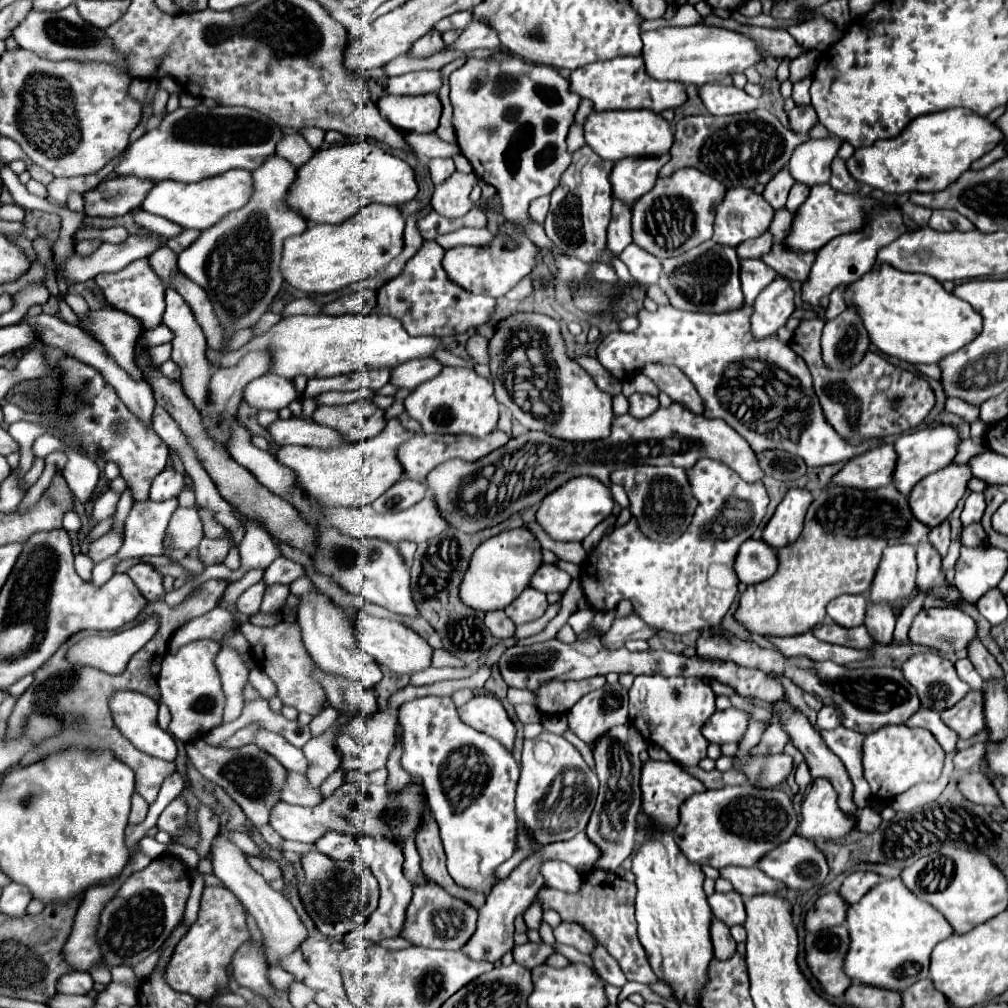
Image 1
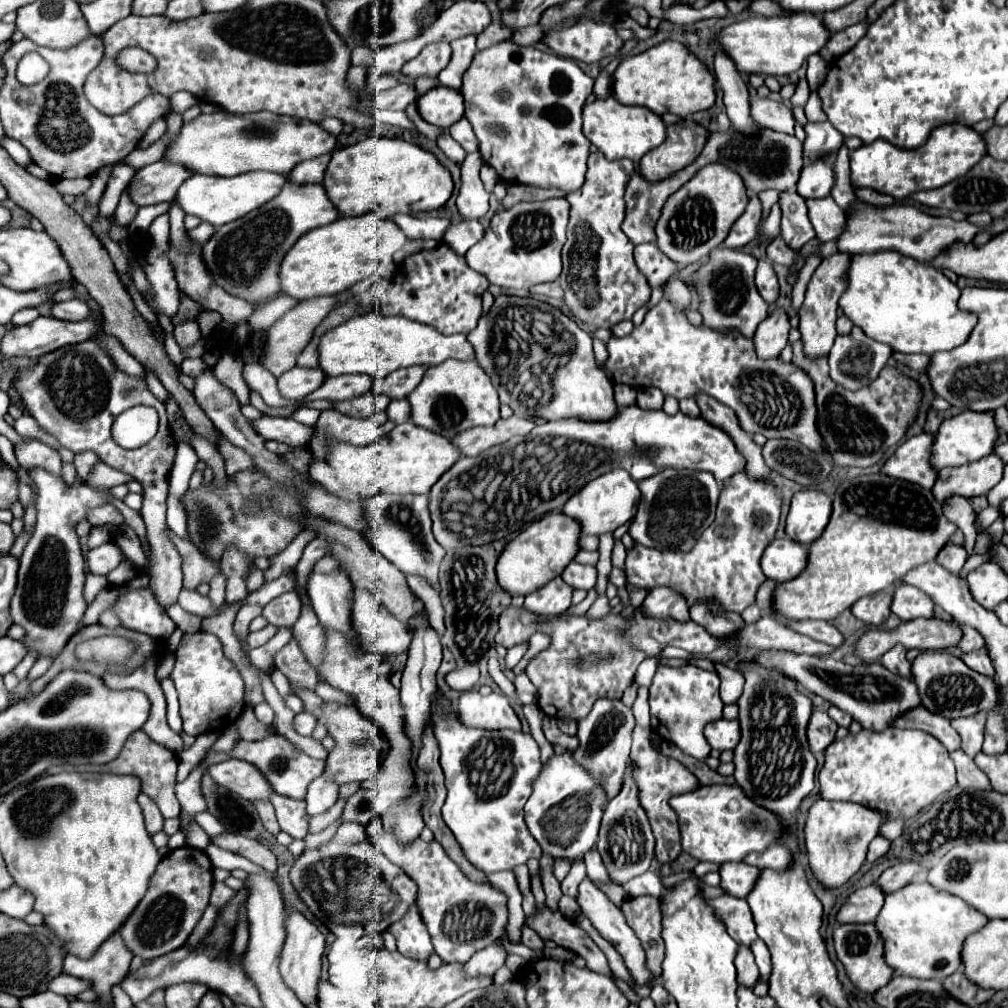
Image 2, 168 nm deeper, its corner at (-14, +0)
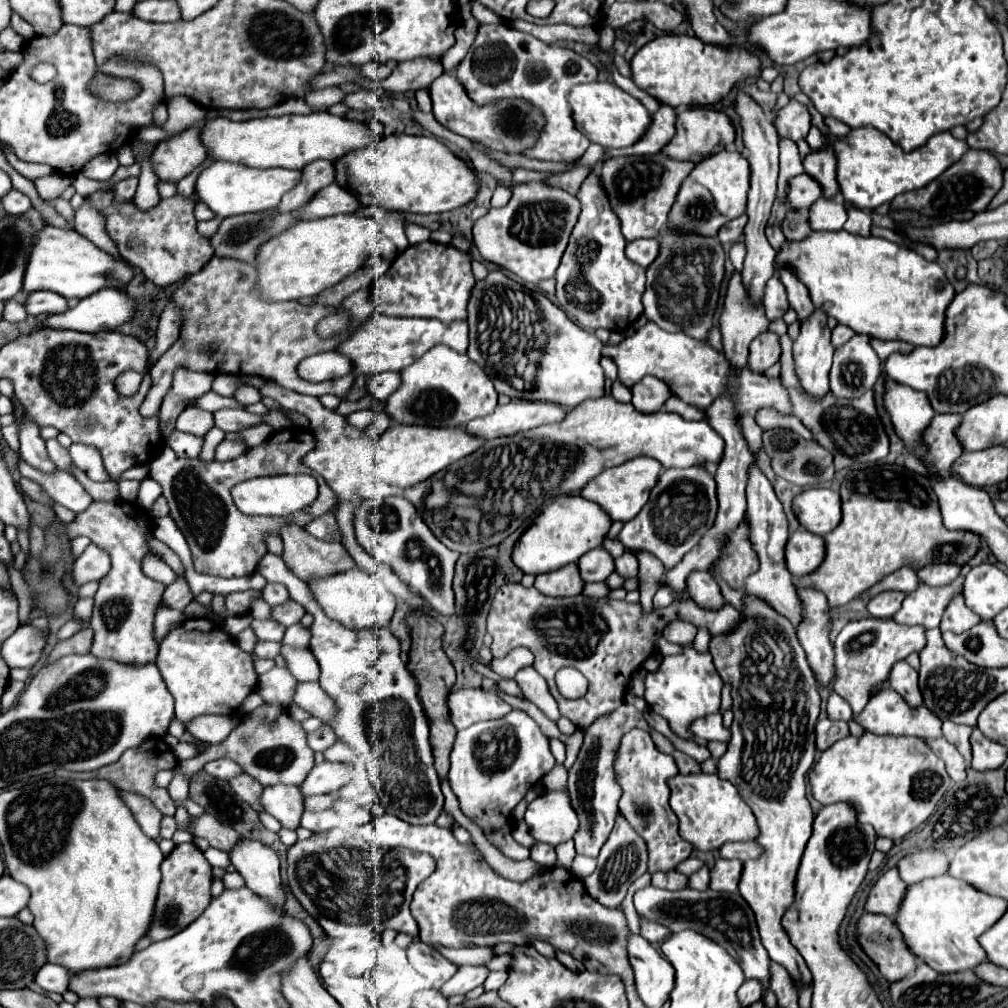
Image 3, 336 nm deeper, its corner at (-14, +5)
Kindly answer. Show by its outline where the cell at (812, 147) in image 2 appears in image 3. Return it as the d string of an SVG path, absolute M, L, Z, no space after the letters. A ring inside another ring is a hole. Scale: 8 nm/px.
M832 148L822 150L822 152L810 152L804 158L804 172L808 176L812 176L820 188L822 188L822 196L832 200L838 196L838 184L836 184L836 156L832 152Z

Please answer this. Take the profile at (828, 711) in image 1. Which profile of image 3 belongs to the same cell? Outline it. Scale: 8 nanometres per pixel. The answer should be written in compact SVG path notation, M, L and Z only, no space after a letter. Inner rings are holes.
M832 692L828 698L828 718L830 720L846 720L846 722L852 718L850 704L846 704L846 700L842 700L836 692Z

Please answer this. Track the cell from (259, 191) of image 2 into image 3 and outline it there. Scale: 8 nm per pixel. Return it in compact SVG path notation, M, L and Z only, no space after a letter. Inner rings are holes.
M216 162L206 168L196 180L196 194L218 218L228 218L248 212L274 210L280 204L280 198L298 184L302 178L300 170L286 168L246 168L244 164L222 164Z

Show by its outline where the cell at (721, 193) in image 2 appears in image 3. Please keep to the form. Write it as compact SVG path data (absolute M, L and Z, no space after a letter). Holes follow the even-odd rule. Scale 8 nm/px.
M722 150L696 164L682 182L676 204L670 210L670 222L682 232L716 236L720 226L746 212L746 192L750 190L750 164L738 150Z

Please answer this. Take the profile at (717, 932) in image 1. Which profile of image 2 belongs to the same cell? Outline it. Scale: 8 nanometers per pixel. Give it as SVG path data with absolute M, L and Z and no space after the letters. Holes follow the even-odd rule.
M738 945L734 965L736 965L736 971L738 971L738 983L746 985L746 987L754 987L760 973L758 973L758 967L754 963L754 955L752 955L750 947Z

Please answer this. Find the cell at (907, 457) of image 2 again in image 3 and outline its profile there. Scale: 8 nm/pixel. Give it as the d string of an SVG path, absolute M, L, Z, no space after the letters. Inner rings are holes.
M936 414L928 430L924 432L924 442L930 448L928 460L942 472L948 472L950 466L964 452L960 440L956 438L956 428L960 422L962 422L962 416Z

